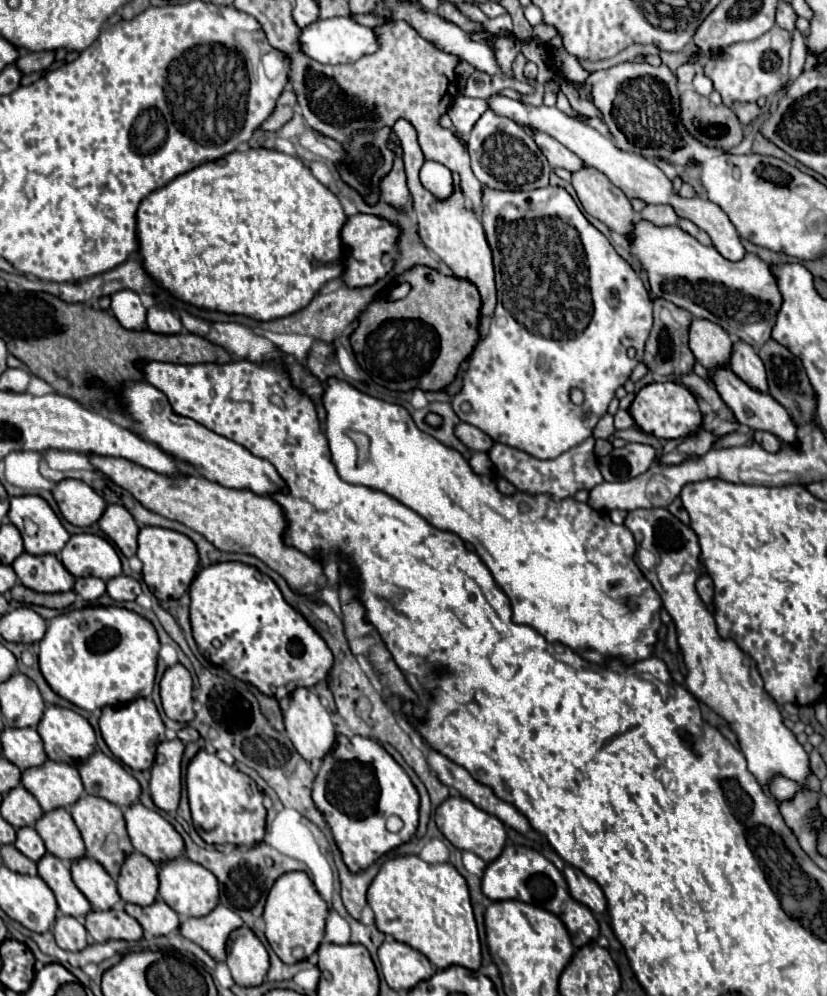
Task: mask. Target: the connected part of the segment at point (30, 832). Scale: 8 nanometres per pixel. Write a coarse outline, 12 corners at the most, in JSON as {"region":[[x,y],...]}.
{"region":[[19,828],[17,850],[33,862],[45,856],[45,844],[35,828]]}

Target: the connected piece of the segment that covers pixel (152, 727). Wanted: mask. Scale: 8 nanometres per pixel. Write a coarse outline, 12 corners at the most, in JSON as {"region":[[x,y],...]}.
{"region":[[147,698],[105,706],[105,744],[131,770],[149,770],[165,724]]}

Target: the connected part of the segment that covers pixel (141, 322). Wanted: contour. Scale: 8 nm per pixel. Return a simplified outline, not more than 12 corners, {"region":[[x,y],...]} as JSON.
{"region":[[115,292],[111,312],[123,328],[147,330],[137,292]]}

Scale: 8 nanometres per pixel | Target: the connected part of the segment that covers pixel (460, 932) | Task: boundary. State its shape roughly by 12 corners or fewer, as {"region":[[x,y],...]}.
{"region":[[389,858],[367,890],[375,926],[439,970],[479,970],[453,864]]}

